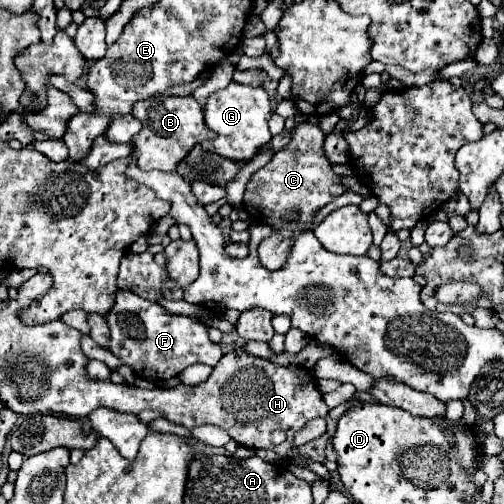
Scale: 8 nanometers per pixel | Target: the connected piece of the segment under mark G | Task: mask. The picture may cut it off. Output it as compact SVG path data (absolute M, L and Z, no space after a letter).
M231 81L225 89L211 93L207 99L205 123L209 129L217 133L217 137L213 141L205 141L203 149L207 149L209 153L217 153L219 157L225 157L235 163L249 161L271 139L271 133L267 127L267 121L271 115L273 111L269 105L267 91L263 87L249 87L249 85L239 85Z

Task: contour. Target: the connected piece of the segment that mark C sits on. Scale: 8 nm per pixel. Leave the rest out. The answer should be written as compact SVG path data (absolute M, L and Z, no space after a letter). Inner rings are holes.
M301 123L293 131L293 137L285 149L275 153L273 159L251 177L243 195L243 209L249 213L251 221L267 223L273 229L293 229L293 235L301 235L301 231L311 229L313 215L321 207L347 191L347 187L341 185L341 177L337 177L331 169L331 163L323 151L323 141L325 133L321 133L319 125ZM289 209L299 213L295 223L283 221Z

